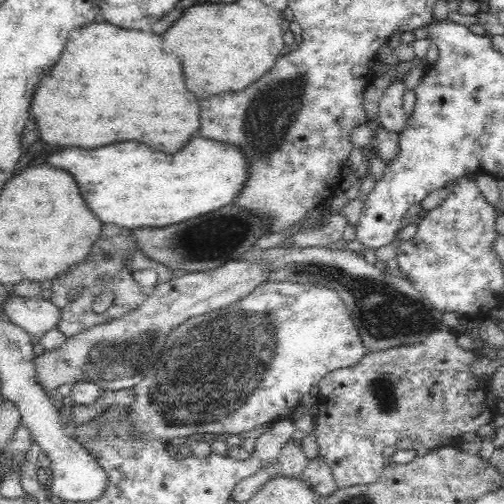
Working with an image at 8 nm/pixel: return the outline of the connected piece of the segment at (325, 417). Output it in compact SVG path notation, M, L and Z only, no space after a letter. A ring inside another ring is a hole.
M444 328L441 331L432 332L423 342L418 344L410 344L408 346L396 346L388 348L388 350L380 350L368 353L362 357L362 360L350 368L338 368L332 372L328 372L326 376L319 382L319 392L317 393L320 412L314 416L314 427L311 431L316 438L318 444L318 455L324 458L324 462L330 466L332 476L339 488L353 487L358 485L372 484L376 482L382 471L387 466L389 461L382 456L382 450L388 446L395 446L396 442L402 438L409 437L412 439L419 438L422 442L422 448L428 451L435 451L440 447L452 447L456 442L461 442L461 438L468 432L476 433L480 426L490 425L497 415L498 398L491 391L491 385L487 378L476 377L470 373L472 364L476 362L474 351L466 351L460 348L457 344L458 334L452 329Z

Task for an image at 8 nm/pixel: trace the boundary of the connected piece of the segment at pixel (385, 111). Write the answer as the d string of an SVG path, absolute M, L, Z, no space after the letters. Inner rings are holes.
M404 82L392 83L386 89L378 107L379 124L388 131L399 133L406 124L408 116L402 107L402 96L406 90Z

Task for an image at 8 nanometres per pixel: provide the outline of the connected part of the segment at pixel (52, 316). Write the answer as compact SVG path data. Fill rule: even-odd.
M11 294L11 298L5 301L4 311L5 317L9 321L25 330L30 336L33 345L39 344L45 333L57 327L62 317L61 311L51 301L44 300L41 296L26 299Z

